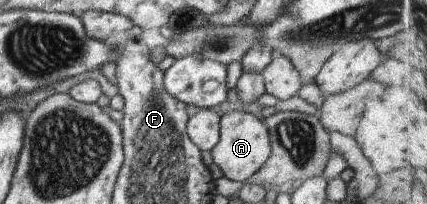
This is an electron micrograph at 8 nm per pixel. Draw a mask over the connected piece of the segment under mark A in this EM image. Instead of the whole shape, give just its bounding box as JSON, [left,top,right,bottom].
[210,109,270,181]

